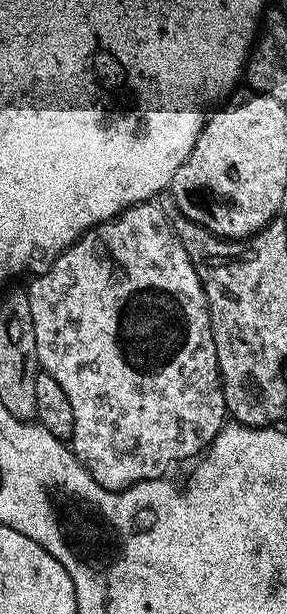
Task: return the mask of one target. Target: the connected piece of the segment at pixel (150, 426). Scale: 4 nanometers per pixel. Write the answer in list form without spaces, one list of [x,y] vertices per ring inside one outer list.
[[[141,202],[124,210],[109,222],[93,226],[76,242],[72,242],[62,254],[52,259],[46,274],[41,274],[27,286],[31,304],[31,320],[35,320],[35,346],[40,369],[59,380],[71,408],[75,411],[75,428],[71,449],[85,467],[93,473],[93,479],[108,490],[126,490],[140,482],[165,478],[168,470],[184,458],[196,459],[212,446],[215,436],[227,422],[225,390],[221,387],[221,369],[217,363],[213,329],[209,319],[209,305],[205,289],[181,243],[181,235],[169,223],[169,218],[153,202]]]

